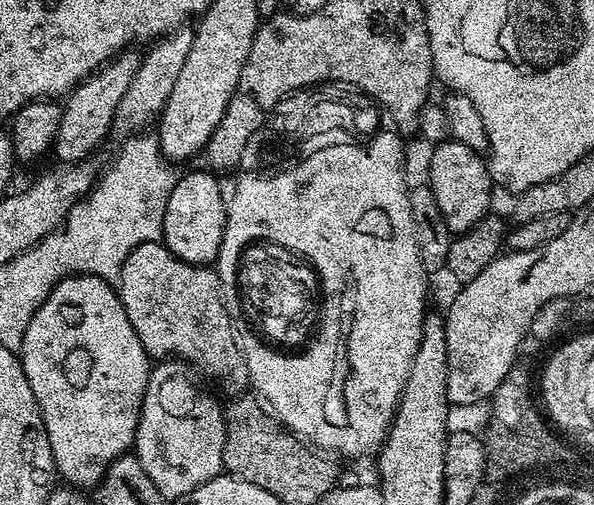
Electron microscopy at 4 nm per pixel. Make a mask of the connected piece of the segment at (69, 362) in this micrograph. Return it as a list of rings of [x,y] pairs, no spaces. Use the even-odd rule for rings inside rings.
[[[69,275],[60,279],[37,313],[33,313],[29,329],[25,329],[21,358],[29,389],[37,397],[45,433],[49,433],[58,478],[76,489],[98,488],[111,462],[134,448],[139,410],[153,366],[133,325],[129,325],[118,290],[100,275]]]

